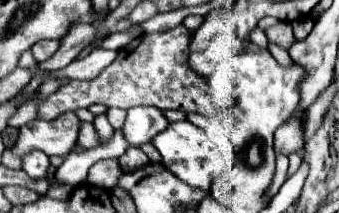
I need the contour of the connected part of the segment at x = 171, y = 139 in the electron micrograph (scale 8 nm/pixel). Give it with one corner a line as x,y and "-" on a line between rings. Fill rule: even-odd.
189,120
183,122
171,122
155,140
151,140
153,146
163,156
163,166
173,172
179,180
187,182
189,186
199,186
205,192
209,192
211,182
225,170
225,158
219,152
217,144
205,134
205,130
193,126

